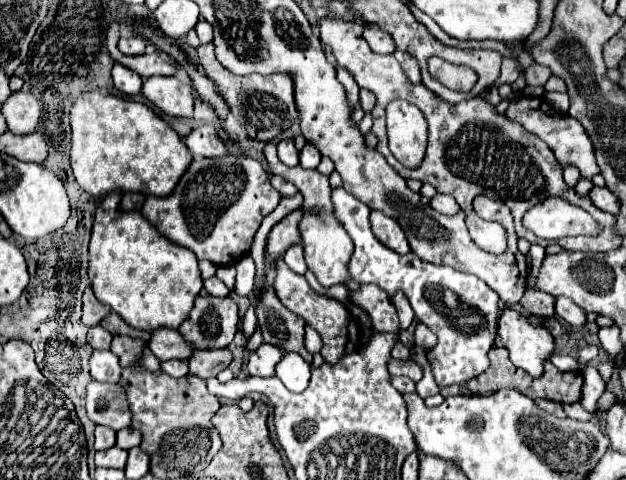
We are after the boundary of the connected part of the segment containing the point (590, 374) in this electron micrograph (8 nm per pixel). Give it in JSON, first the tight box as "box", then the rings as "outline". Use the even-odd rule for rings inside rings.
{"box":[579,366,605,414],"outline":[[[587,366],[583,370],[583,376],[585,376],[585,384],[583,384],[583,396],[581,396],[579,402],[585,410],[597,414],[597,400],[603,394],[605,384],[603,384],[597,368],[593,368],[593,366]]]}

